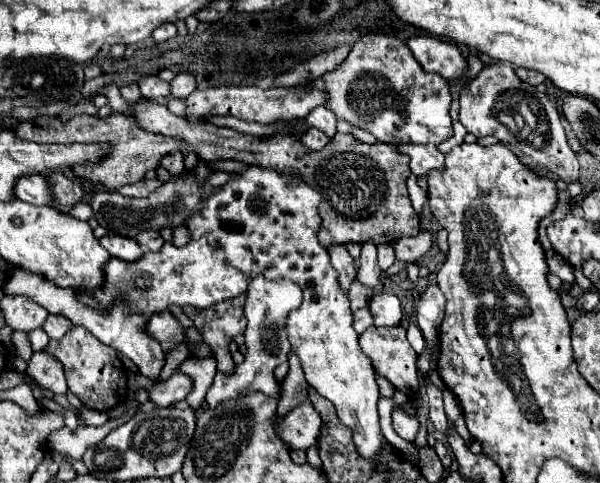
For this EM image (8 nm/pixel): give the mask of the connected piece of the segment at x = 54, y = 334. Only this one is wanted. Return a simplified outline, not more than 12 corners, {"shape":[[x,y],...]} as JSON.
{"shape":[[49,316],[43,330],[49,338],[61,338],[71,328],[65,316]]}

